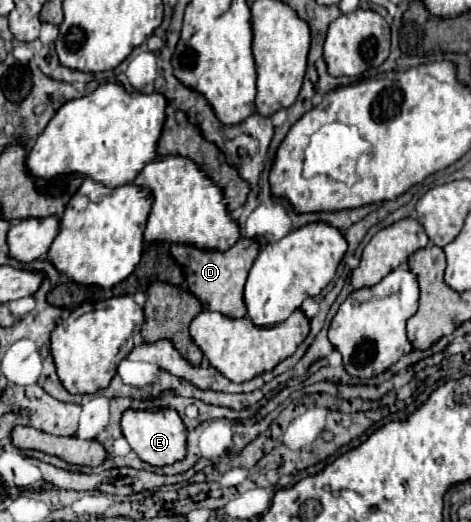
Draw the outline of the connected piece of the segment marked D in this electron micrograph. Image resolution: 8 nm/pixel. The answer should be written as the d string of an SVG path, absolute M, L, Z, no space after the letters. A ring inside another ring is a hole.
M241 238L235 246L231 246L225 252L219 250L201 250L191 244L171 244L171 254L177 264L183 266L183 272L187 276L189 290L197 294L205 310L223 312L231 318L241 318L247 314L243 286L247 280L247 272L257 258L261 250L261 244L257 238Z

